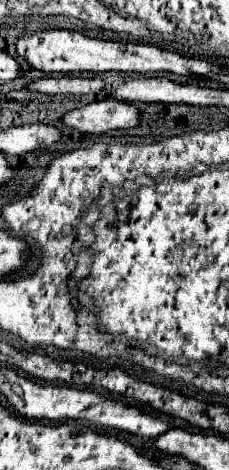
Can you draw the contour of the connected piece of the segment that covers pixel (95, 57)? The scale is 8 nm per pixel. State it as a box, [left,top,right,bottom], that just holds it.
[16,30,212,76]

